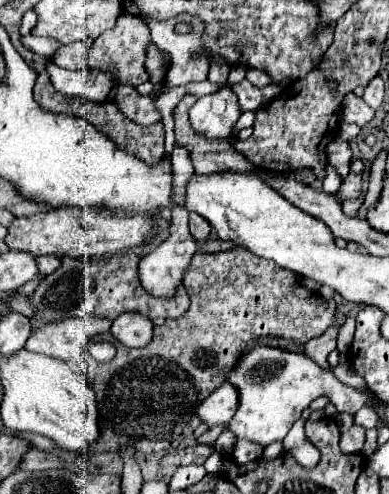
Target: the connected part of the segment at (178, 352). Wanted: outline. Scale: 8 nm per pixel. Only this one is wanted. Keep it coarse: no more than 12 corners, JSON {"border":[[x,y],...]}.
{"border":[[237,247],[183,277],[143,349],[81,365],[91,453],[169,449],[251,337],[323,335],[335,299]]}

